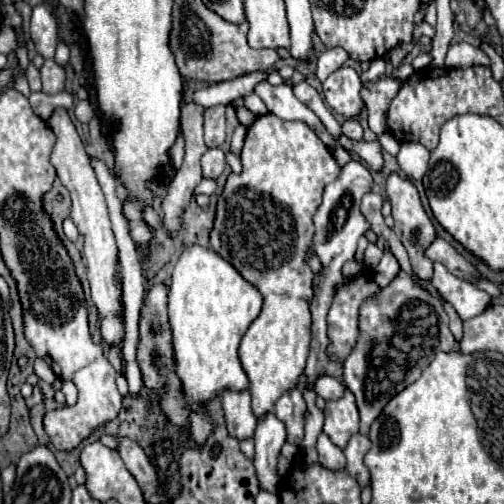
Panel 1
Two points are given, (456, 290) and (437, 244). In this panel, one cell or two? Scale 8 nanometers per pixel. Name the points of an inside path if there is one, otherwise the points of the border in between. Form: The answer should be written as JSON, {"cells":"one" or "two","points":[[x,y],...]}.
{"cells":"two","points":[[433,262],[442,263],[450,273],[459,277],[459,280],[473,282]]}

